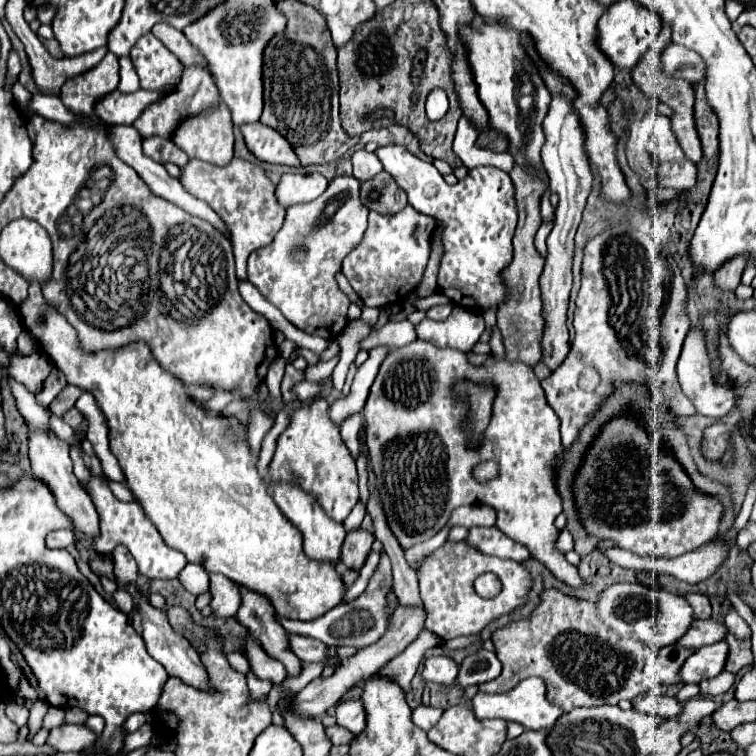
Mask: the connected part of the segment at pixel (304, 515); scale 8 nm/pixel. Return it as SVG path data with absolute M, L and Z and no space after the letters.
M278 481L276 487L272 487L272 495L274 495L274 501L280 507L280 511L302 531L306 555L312 559L318 559L318 561L338 563L340 561L340 547L342 547L344 535L346 535L344 525L330 519L326 515L326 511L320 507L320 503L306 489L298 487L292 481Z

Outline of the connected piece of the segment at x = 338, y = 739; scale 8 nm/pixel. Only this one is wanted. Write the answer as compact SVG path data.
M334 725L334 727L328 727L326 729L328 731L328 737L332 739L332 743L334 745L342 745L342 743L350 743L356 735L354 733L350 733L350 731L346 731L344 727L340 727L340 725Z

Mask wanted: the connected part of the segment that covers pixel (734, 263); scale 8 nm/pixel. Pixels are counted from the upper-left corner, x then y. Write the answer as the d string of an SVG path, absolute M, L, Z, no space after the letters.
M734 255L730 257L716 273L714 273L714 279L716 279L716 285L726 289L726 291L734 291L738 285L740 285L740 277L742 277L742 271L746 267L746 255Z

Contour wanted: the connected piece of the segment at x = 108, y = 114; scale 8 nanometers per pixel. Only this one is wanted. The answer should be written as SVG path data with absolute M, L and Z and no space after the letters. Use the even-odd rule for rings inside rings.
M114 91L110 95L106 95L106 99L102 99L96 107L98 115L114 125L132 125L132 123L140 116L144 107L148 107L150 103L166 97L166 93L160 91L136 91L136 93L124 94L120 91Z

